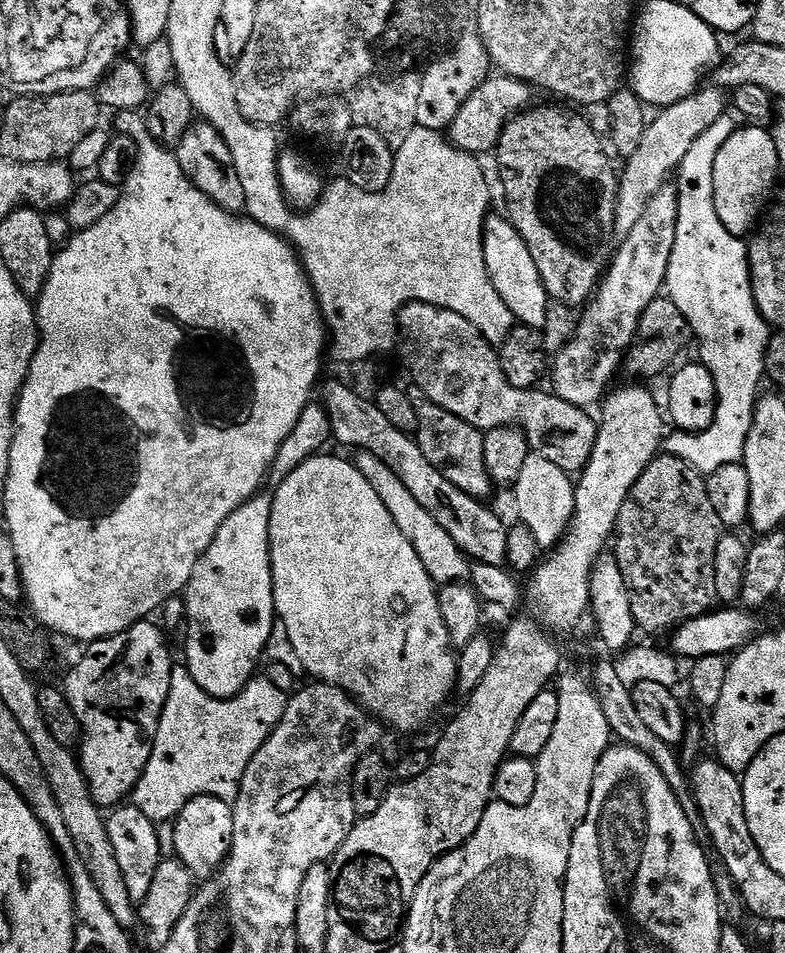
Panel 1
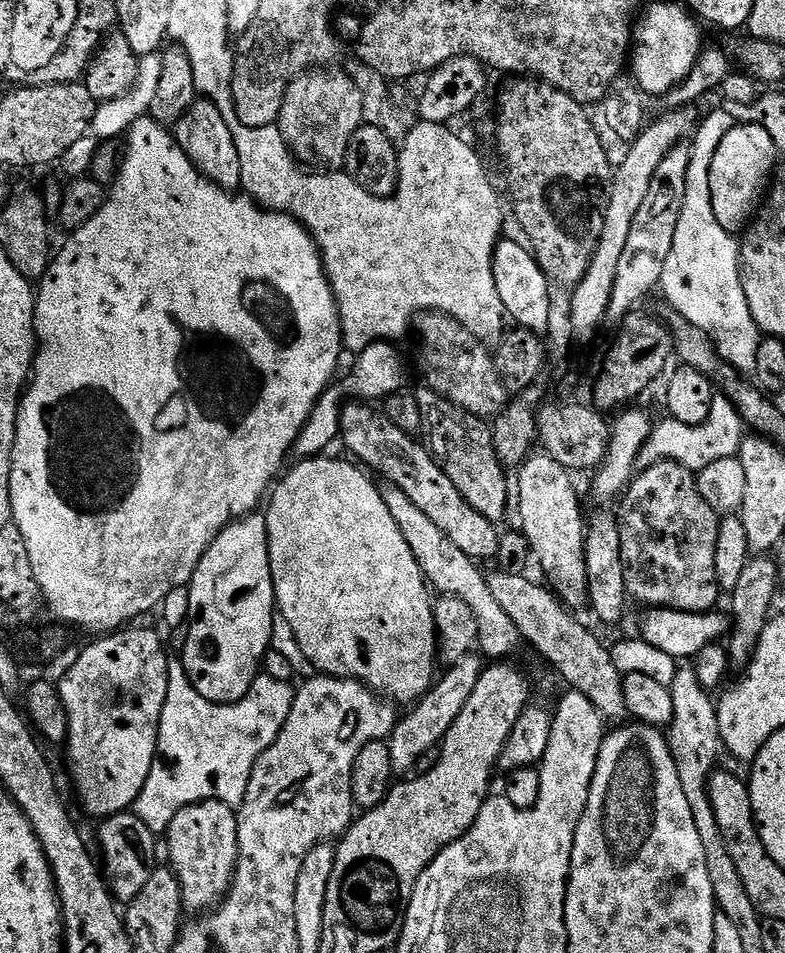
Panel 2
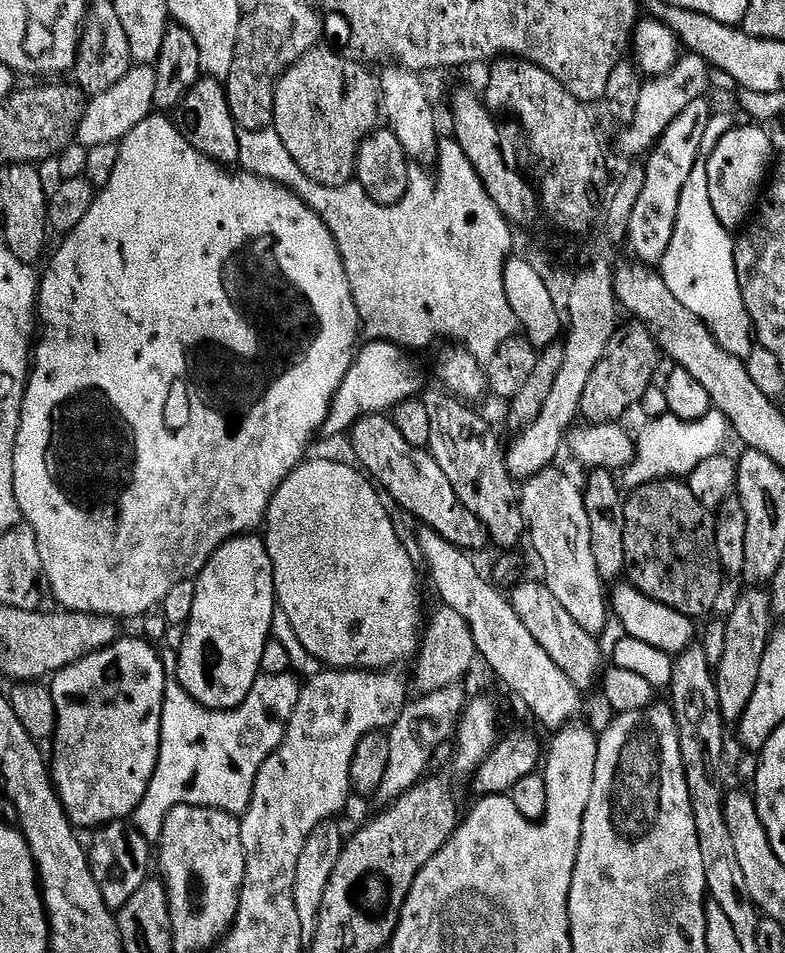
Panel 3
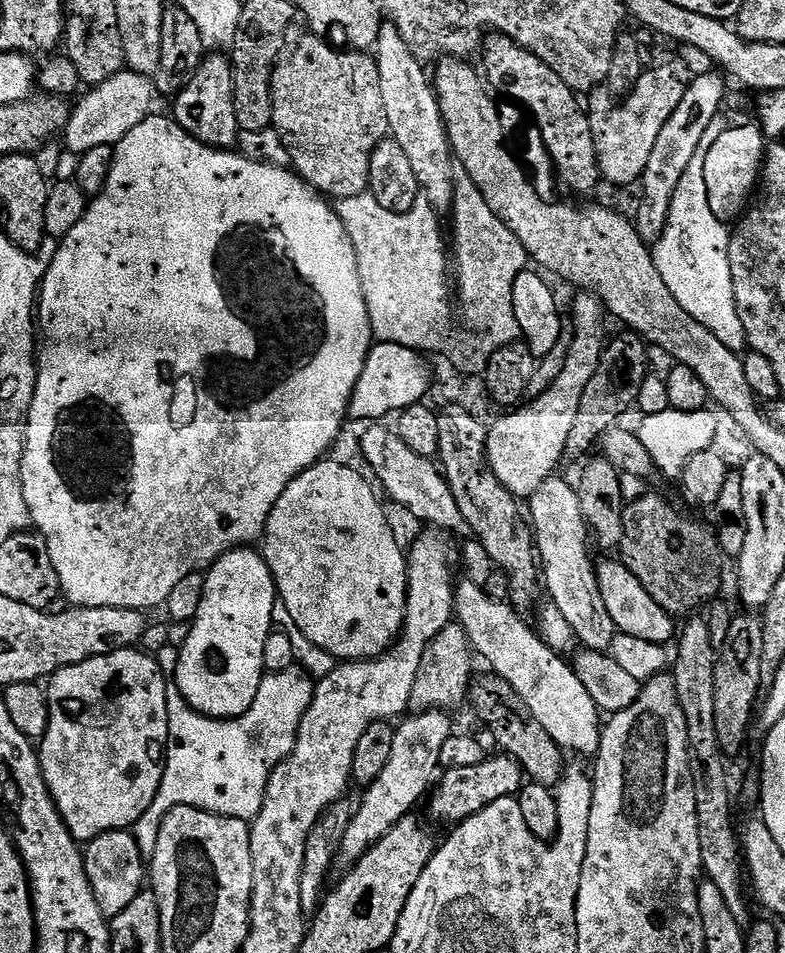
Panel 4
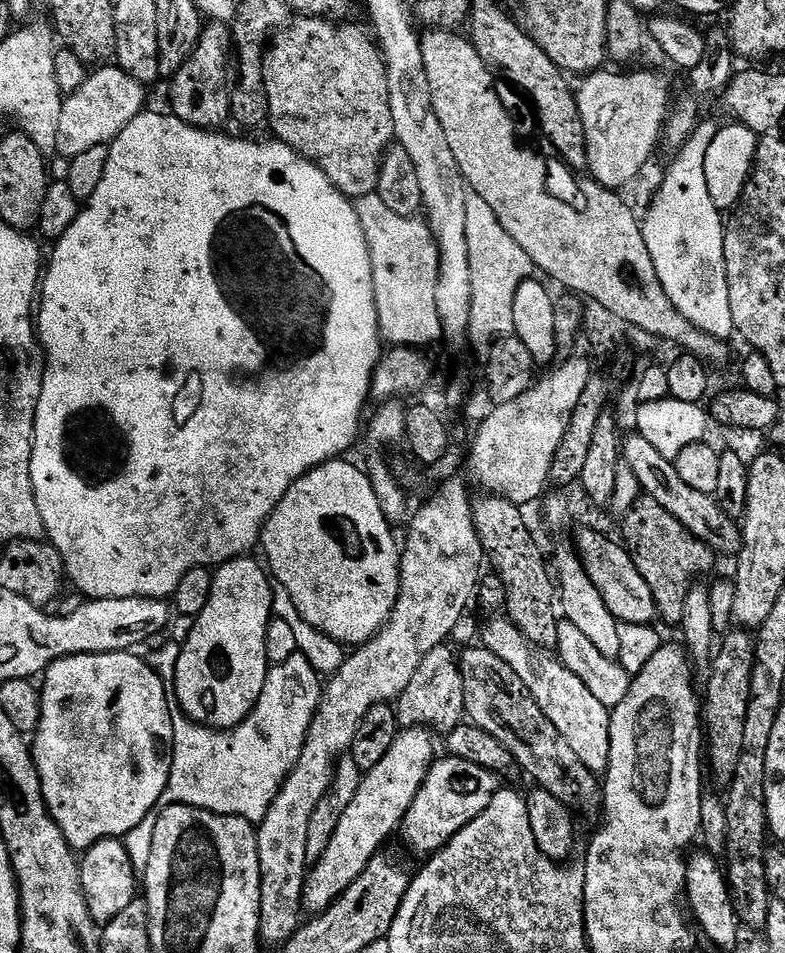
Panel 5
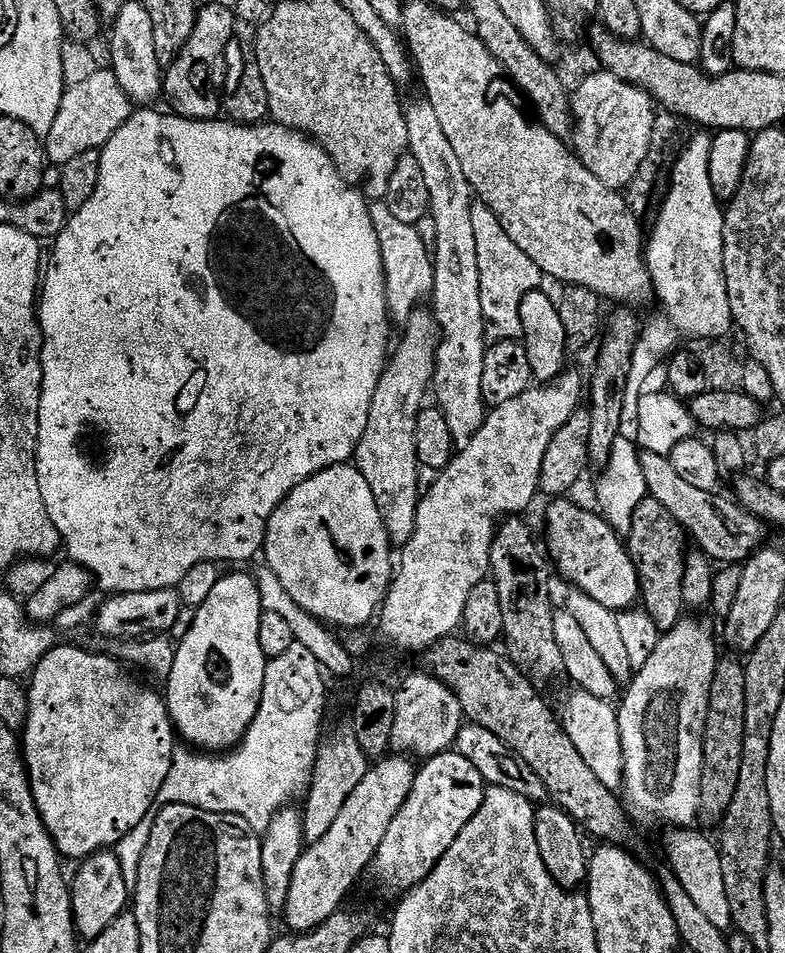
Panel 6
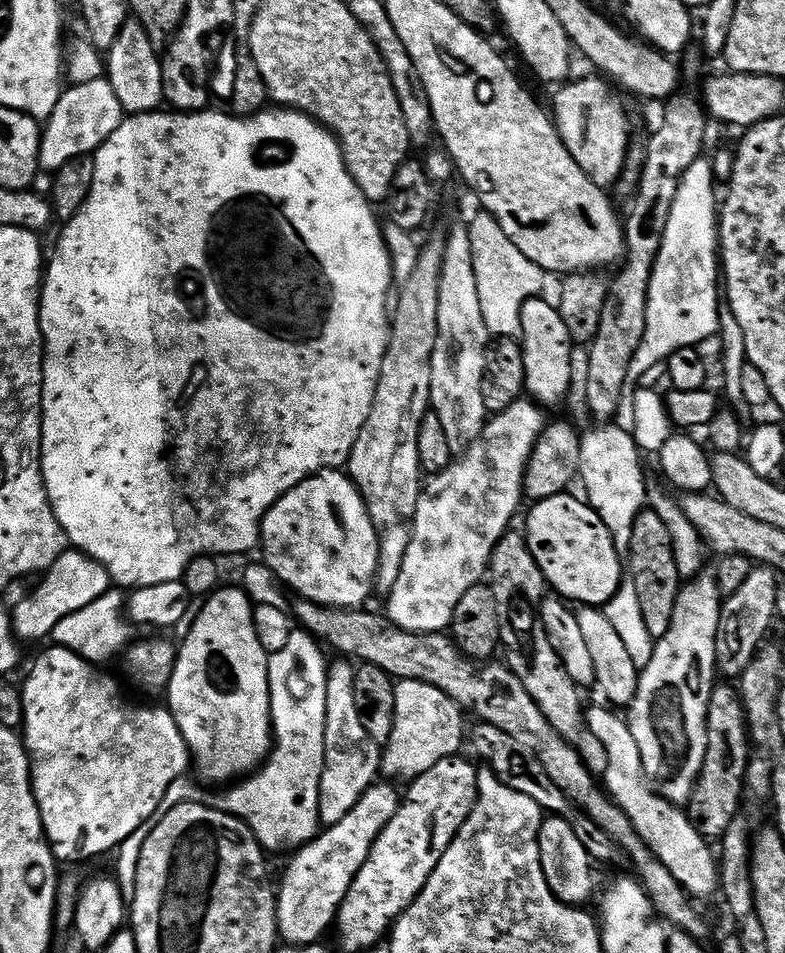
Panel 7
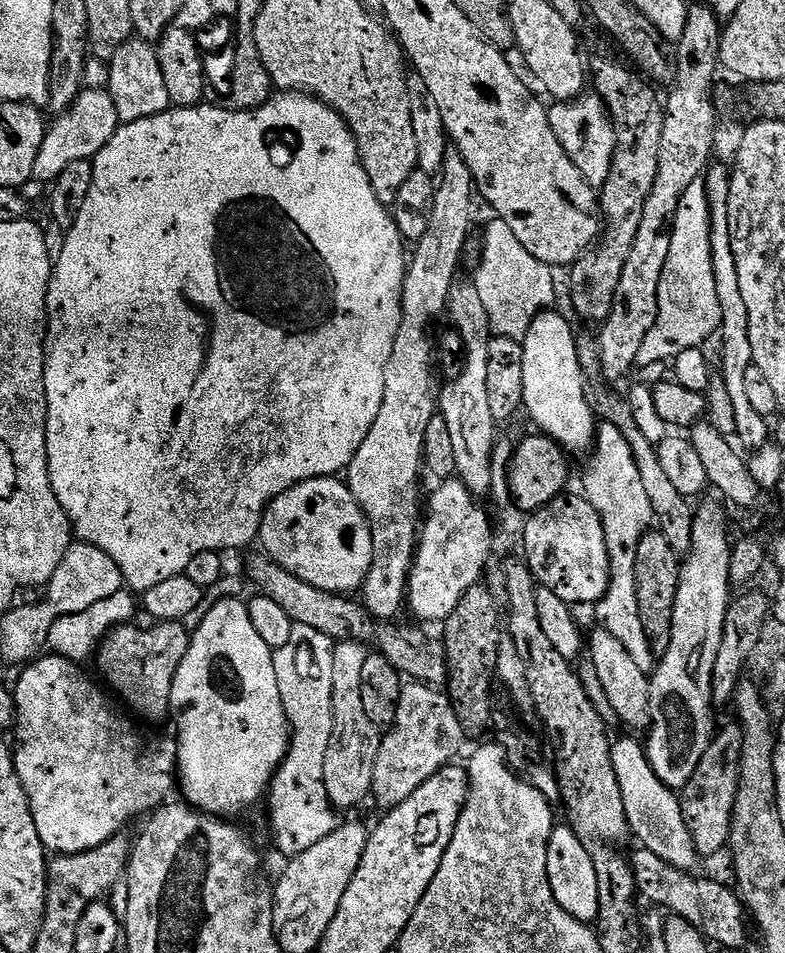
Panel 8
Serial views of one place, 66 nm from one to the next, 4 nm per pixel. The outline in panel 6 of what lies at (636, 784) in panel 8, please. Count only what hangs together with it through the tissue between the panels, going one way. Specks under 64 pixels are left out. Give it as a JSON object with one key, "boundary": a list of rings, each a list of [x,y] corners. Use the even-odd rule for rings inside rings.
{"boundary":[[[572,690],[564,700],[562,723],[570,742],[578,749],[578,754],[586,761],[586,766],[594,770],[602,786],[619,789],[624,782],[624,755],[622,754],[622,736],[618,730],[617,709],[609,701],[594,698],[594,694]],[[680,826],[664,840],[664,848],[668,851],[667,863],[672,873],[682,882],[682,890],[690,894],[694,906],[705,916],[710,923],[718,926],[718,930],[727,933],[732,928],[730,918],[730,902],[726,899],[726,885],[722,879],[722,858],[715,839],[707,840],[700,832],[692,832],[691,827]]]}

